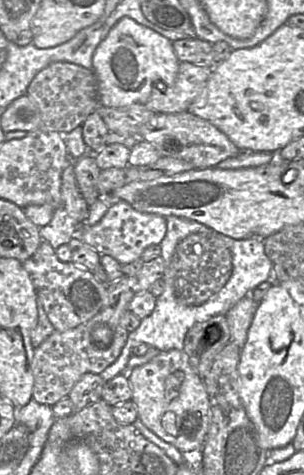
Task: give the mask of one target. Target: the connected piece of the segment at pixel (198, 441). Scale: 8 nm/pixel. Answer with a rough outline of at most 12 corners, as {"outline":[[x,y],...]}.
{"outline":[[183,350],[123,370],[138,418],[182,453],[209,428],[203,379]]}

